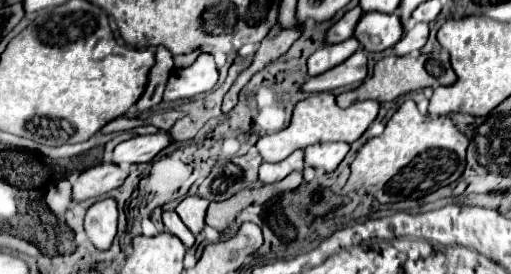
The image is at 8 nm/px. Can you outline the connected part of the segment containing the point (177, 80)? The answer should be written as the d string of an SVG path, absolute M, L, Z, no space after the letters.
M200 53L198 59L184 69L172 69L162 101L178 101L178 99L190 99L194 95L200 95L204 91L210 91L218 81L218 69L214 63L214 57L210 53Z

